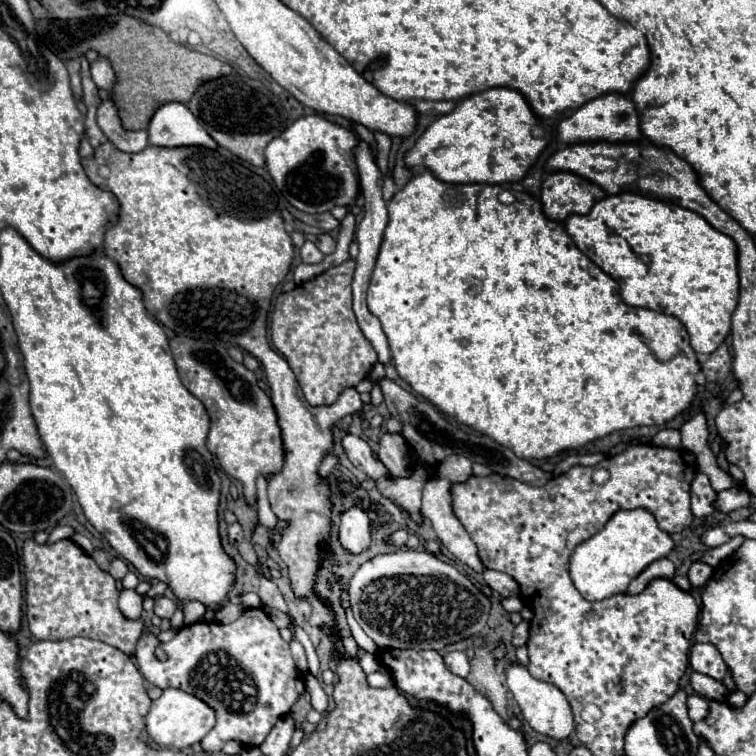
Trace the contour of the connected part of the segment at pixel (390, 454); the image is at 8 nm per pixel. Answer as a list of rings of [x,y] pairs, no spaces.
[[[384,432],[378,444],[378,458],[388,466],[392,476],[408,476],[408,444],[402,434]]]

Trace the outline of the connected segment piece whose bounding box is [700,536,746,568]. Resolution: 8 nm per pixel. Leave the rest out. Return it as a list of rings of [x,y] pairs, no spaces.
[[[734,536],[730,542],[726,542],[726,544],[722,544],[722,546],[716,546],[716,548],[712,548],[712,550],[708,550],[700,560],[706,562],[708,566],[716,568],[724,558],[728,558],[730,554],[734,554],[734,552],[742,546],[744,540],[746,540],[744,536]]]

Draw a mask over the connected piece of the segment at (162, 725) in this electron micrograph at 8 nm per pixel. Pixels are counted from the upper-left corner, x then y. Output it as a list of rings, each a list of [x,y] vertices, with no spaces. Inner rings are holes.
[[[166,688],[158,700],[152,702],[146,718],[146,732],[148,736],[164,748],[190,748],[192,744],[200,742],[216,724],[216,714],[212,714],[212,708],[206,702],[200,702],[200,698],[192,694],[184,694],[176,688]]]

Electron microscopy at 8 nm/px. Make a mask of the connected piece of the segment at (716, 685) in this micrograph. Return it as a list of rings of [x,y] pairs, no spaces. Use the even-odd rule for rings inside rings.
[[[694,672],[694,674],[690,676],[690,682],[692,682],[692,688],[694,688],[700,696],[704,696],[704,698],[708,698],[708,700],[718,700],[718,702],[720,702],[720,700],[726,700],[726,698],[728,698],[726,686],[724,686],[722,682],[718,682],[718,680],[706,676],[706,674]]]

